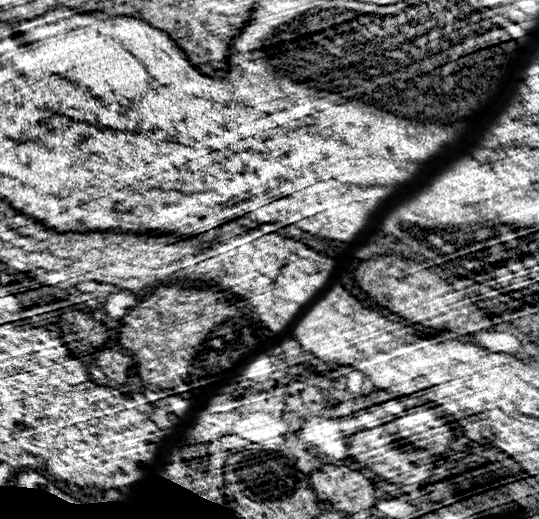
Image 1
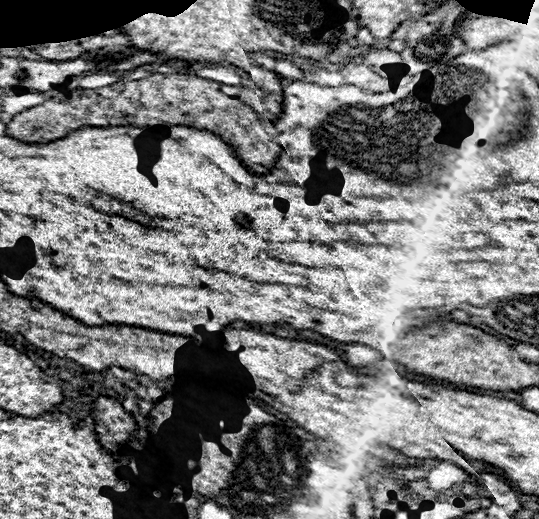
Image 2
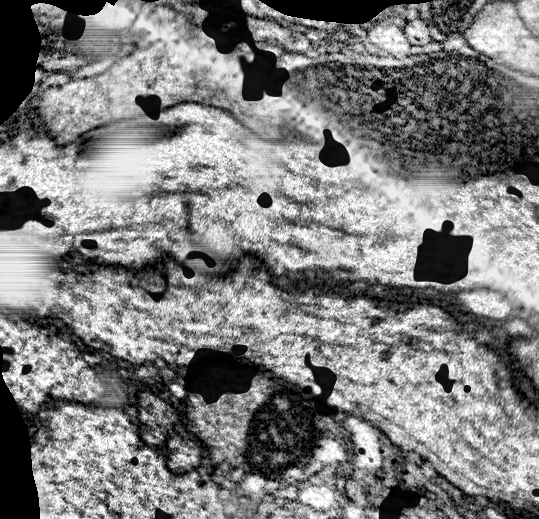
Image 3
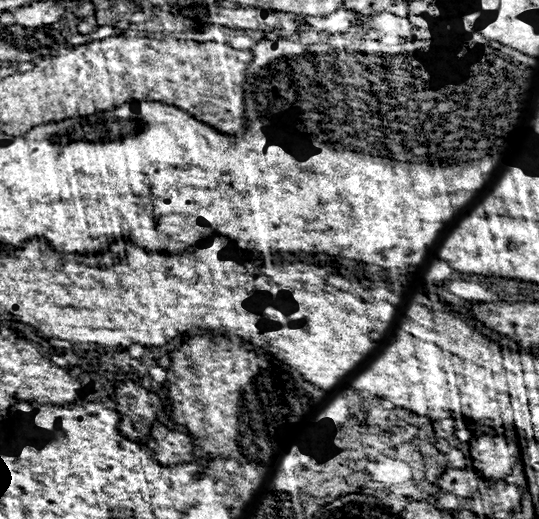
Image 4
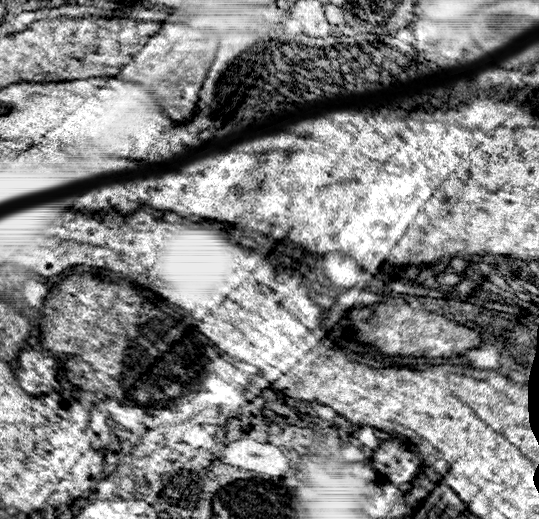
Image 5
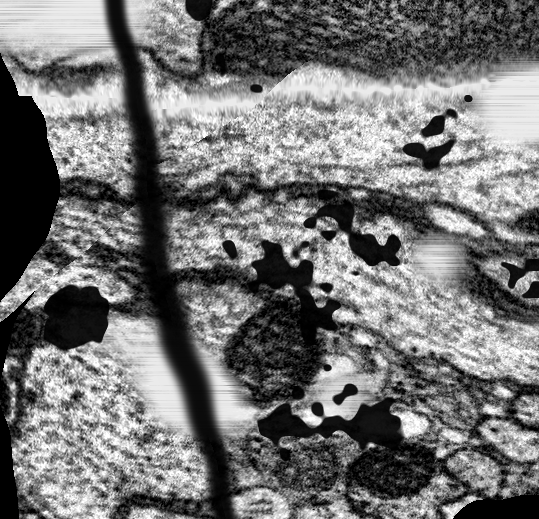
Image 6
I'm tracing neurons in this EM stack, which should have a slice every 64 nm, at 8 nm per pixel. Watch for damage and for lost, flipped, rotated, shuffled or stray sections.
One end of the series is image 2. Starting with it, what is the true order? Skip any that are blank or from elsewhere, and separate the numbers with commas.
2, 1, 5, 6, 3, 4

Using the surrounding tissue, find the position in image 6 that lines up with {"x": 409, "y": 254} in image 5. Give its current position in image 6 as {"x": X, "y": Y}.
{"x": 511, "y": 202}

